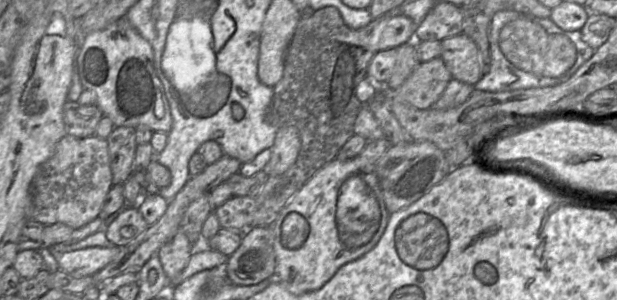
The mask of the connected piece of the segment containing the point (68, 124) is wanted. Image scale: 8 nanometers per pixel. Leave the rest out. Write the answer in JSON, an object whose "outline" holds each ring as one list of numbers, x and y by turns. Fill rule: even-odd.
{"outline":[[68,100,63,107,66,134,78,138,95,135,97,125,103,116,97,105,81,105]]}

